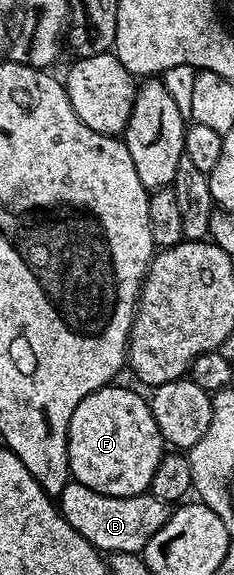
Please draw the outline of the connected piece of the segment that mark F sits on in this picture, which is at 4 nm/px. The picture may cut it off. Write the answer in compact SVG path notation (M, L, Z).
M99 388L81 398L73 418L69 418L67 457L74 483L89 486L89 490L110 496L142 496L151 487L153 470L165 455L165 443L151 413L150 403L131 388Z

